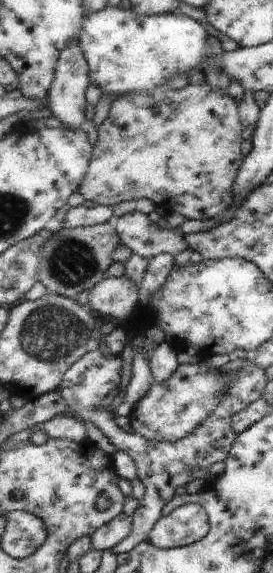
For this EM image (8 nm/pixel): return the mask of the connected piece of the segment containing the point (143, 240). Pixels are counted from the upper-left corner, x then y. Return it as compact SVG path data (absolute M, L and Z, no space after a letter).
M139 211L123 214L113 225L123 245L141 257L151 259L162 253L177 254L192 249L179 231L161 228Z

